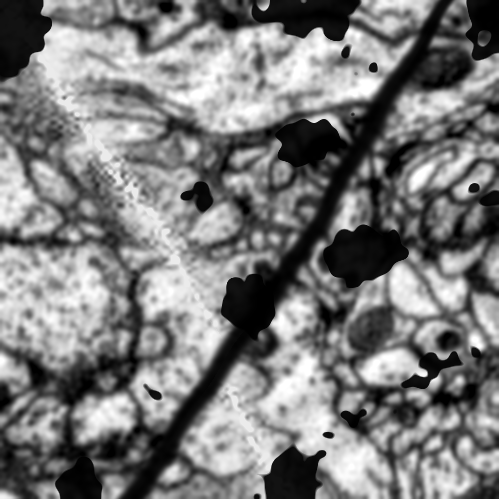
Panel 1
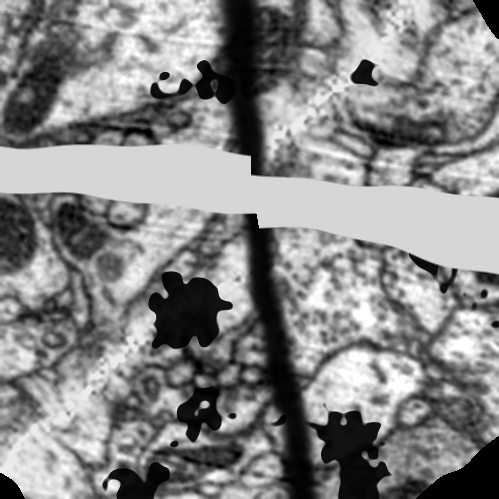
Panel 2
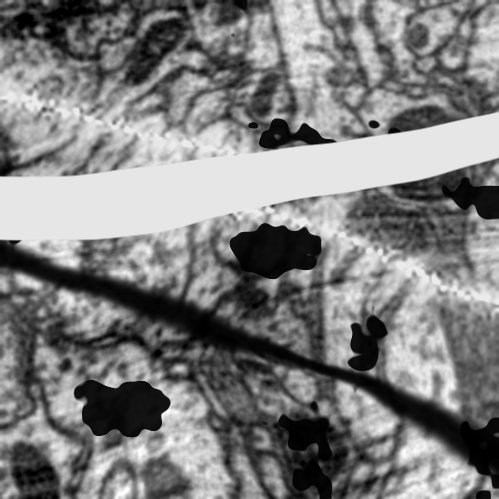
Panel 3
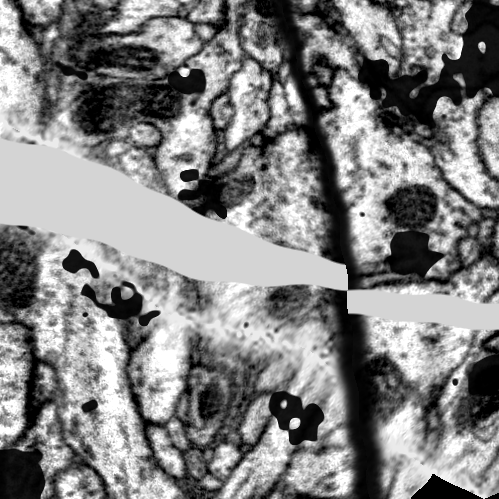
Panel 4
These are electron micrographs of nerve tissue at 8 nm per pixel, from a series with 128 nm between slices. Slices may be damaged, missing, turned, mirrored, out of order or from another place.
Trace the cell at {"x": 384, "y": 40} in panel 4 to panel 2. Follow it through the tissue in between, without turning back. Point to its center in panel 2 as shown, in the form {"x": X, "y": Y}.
{"x": 184, "y": 455}

